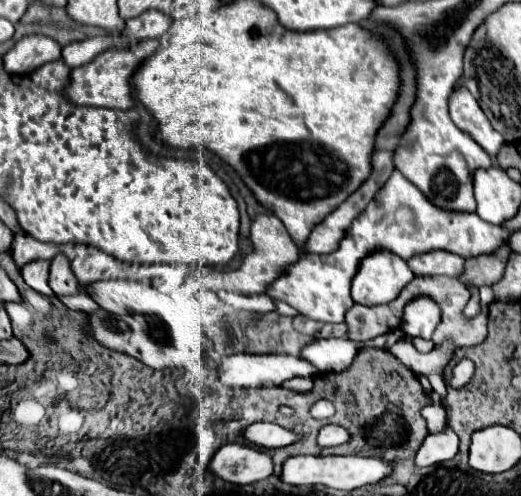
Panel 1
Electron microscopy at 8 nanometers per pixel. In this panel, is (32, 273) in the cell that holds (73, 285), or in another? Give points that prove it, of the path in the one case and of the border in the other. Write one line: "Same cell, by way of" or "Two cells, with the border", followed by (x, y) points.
Two cells, with the border (51, 261), (50, 276), (48, 281), (51, 290), (53, 290), (54, 292), (54, 295)

